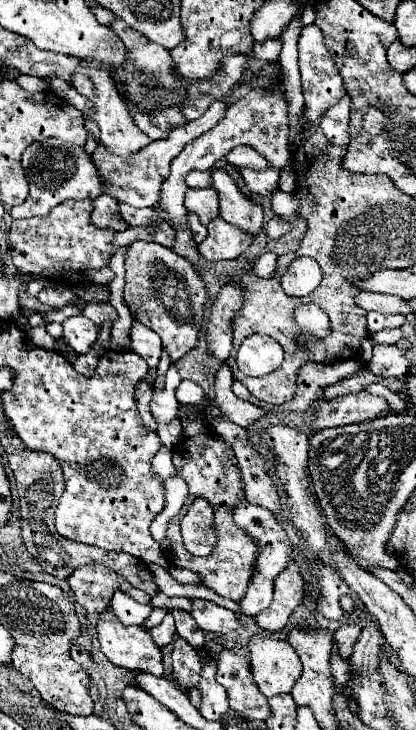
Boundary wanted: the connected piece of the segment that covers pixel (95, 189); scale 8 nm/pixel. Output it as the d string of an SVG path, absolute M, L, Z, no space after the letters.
M54 139L48 141L32 143L22 155L22 167L30 183L30 197L22 205L14 207L14 219L26 219L36 215L44 217L66 199L96 199L104 193L106 183L84 147L54 143Z

